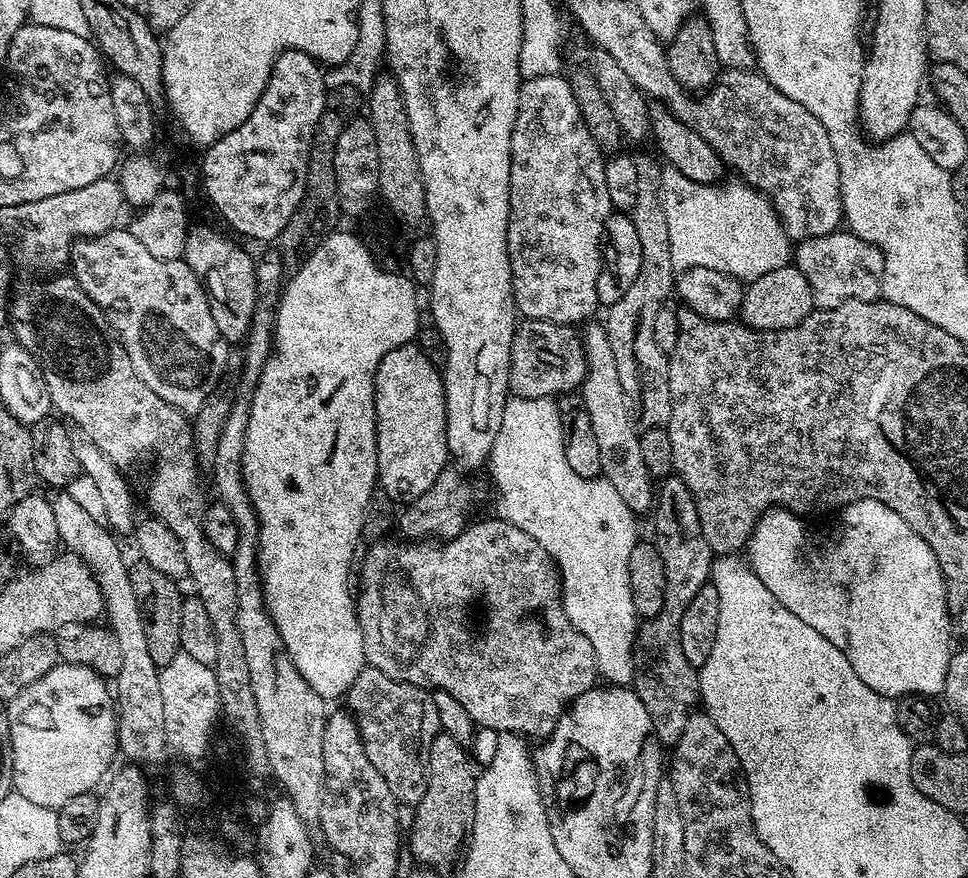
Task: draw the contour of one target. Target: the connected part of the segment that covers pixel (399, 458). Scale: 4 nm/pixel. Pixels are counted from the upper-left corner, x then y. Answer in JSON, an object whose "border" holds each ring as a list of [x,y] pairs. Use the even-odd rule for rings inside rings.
{"border":[[[417,343],[403,344],[382,358],[375,374],[375,406],[377,471],[383,493],[397,502],[413,502],[433,486],[450,458],[443,375]]]}

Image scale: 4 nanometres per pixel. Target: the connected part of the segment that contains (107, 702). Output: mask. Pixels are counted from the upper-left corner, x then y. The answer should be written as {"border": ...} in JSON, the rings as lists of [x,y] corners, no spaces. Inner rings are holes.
{"border":[[[56,663],[49,669],[38,682],[34,682],[27,688],[21,696],[17,696],[11,701],[8,717],[8,729],[10,730],[10,742],[12,743],[12,782],[15,791],[22,794],[22,798],[30,798],[30,802],[35,802],[38,806],[46,806],[59,810],[70,798],[78,798],[78,794],[92,792],[95,784],[109,775],[108,767],[112,764],[112,759],[118,756],[118,704],[112,701],[112,692],[108,689],[109,681],[101,676],[94,669],[82,664]]]}

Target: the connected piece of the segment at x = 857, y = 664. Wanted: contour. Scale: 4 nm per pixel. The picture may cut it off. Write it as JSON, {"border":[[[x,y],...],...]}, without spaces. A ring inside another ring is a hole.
{"border":[[[855,500],[839,513],[840,533],[832,548],[820,553],[808,544],[808,532],[799,515],[787,508],[773,506],[756,521],[746,545],[747,563],[753,572],[790,610],[814,626],[822,638],[834,642],[854,666],[854,674],[878,694],[889,698],[901,696],[939,697],[944,691],[947,666],[952,647],[952,628],[948,625],[948,599],[944,575],[938,566],[934,550],[890,506],[877,500]]]}

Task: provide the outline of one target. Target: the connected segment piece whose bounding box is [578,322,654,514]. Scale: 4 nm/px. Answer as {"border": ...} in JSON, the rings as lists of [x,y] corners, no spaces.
{"border":[[[585,323],[582,328],[588,369],[586,378],[578,389],[578,395],[584,400],[586,412],[590,414],[590,426],[594,426],[598,468],[599,471],[604,471],[601,472],[603,479],[609,480],[614,490],[622,494],[626,506],[633,514],[648,511],[651,513],[654,508],[654,477],[646,470],[646,462],[642,462],[640,432],[632,417],[632,407],[622,390],[622,382],[618,379],[618,362],[614,362],[614,349],[610,347],[610,338],[603,323],[592,323]]]}

